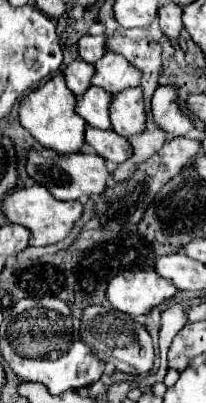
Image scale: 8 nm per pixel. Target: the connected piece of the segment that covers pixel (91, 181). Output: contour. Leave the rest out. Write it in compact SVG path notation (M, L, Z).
M51 148L45 150L29 150L27 154L27 162L25 162L25 170L27 174L41 186L45 186L51 196L55 196L57 200L85 200L91 194L99 194L103 192L103 188L107 188L107 180L109 180L109 172L103 164L105 160L97 154L87 154L87 152L73 152L73 154L57 154Z

